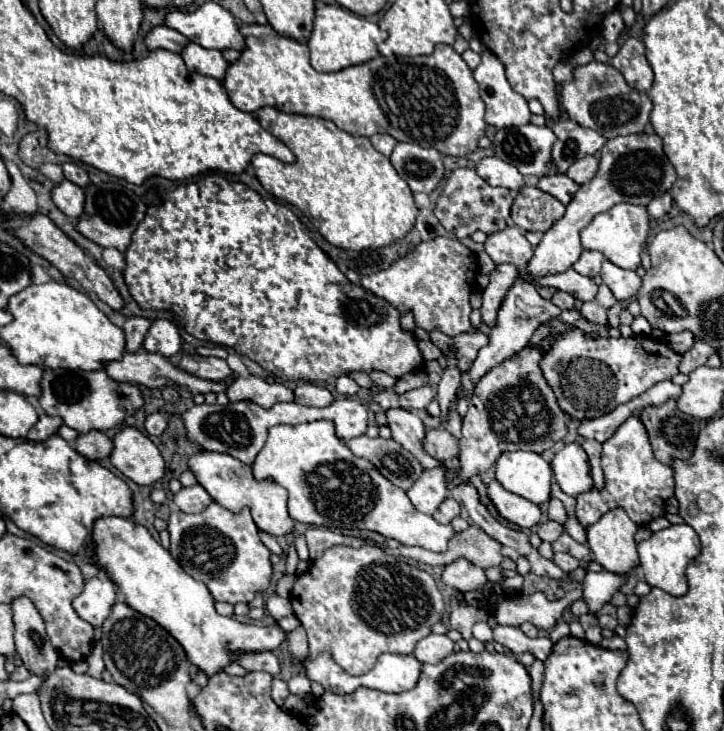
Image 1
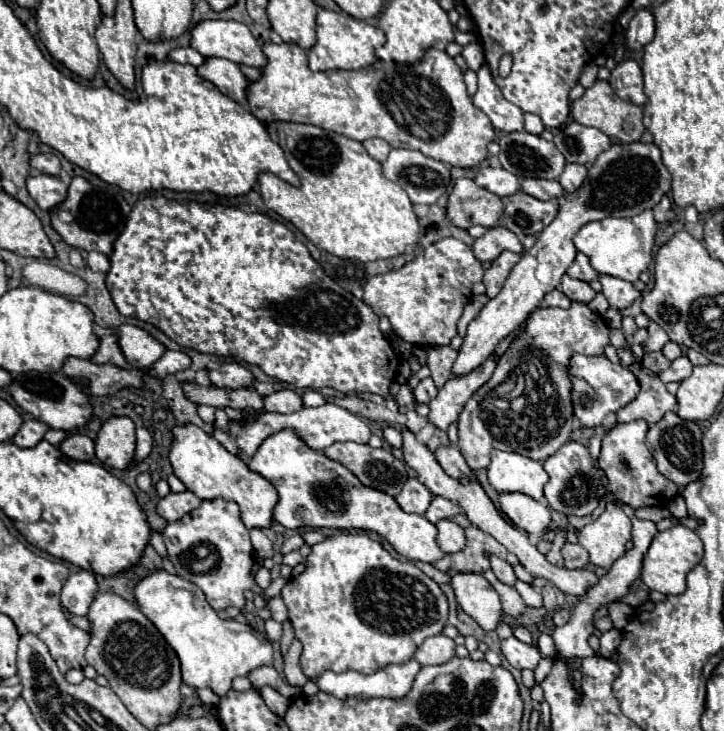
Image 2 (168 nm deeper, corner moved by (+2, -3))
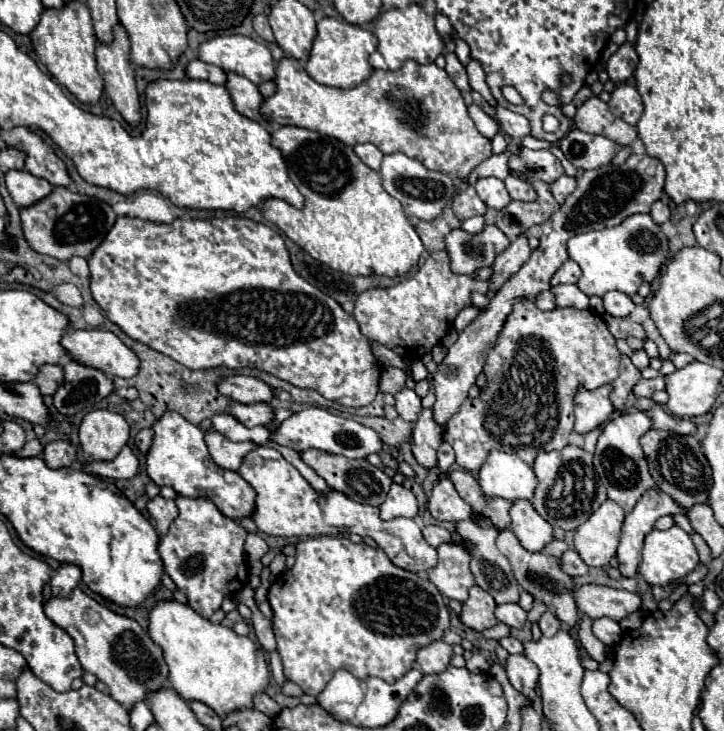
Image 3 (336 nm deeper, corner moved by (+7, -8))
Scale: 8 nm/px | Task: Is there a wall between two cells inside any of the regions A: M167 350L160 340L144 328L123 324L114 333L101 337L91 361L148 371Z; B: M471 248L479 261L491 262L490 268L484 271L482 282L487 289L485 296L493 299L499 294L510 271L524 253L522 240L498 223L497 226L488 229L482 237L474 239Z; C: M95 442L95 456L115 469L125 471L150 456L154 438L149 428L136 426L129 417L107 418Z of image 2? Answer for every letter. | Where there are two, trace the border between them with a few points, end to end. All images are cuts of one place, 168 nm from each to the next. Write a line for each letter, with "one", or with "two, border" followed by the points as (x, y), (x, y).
A: two, border (115, 332), (119, 335), (119, 346), (126, 358), (128, 367)
B: two, border (520, 254), (514, 253), (511, 250), (503, 250), (491, 262)
C: two, border (137, 427), (135, 429), (134, 449), (137, 462)

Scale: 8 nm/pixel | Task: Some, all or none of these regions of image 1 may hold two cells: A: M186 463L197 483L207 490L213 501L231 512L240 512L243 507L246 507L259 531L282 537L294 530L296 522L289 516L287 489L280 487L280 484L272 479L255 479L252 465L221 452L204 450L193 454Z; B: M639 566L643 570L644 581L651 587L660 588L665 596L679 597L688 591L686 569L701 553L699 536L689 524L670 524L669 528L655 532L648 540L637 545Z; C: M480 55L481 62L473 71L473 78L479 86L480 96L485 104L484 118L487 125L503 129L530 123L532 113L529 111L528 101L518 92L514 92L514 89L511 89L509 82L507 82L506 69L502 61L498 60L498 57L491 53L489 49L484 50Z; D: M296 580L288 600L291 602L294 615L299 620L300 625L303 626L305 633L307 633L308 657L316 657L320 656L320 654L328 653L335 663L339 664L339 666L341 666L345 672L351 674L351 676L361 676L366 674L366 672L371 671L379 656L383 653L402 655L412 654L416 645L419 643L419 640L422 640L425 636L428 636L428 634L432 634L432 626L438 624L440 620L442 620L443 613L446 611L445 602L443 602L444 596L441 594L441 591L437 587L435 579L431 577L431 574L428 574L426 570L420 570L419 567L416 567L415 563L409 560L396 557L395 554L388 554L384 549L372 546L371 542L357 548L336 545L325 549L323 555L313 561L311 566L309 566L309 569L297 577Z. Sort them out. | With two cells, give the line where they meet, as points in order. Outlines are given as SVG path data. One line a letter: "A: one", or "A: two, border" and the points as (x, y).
A: one
B: one
C: one
D: one

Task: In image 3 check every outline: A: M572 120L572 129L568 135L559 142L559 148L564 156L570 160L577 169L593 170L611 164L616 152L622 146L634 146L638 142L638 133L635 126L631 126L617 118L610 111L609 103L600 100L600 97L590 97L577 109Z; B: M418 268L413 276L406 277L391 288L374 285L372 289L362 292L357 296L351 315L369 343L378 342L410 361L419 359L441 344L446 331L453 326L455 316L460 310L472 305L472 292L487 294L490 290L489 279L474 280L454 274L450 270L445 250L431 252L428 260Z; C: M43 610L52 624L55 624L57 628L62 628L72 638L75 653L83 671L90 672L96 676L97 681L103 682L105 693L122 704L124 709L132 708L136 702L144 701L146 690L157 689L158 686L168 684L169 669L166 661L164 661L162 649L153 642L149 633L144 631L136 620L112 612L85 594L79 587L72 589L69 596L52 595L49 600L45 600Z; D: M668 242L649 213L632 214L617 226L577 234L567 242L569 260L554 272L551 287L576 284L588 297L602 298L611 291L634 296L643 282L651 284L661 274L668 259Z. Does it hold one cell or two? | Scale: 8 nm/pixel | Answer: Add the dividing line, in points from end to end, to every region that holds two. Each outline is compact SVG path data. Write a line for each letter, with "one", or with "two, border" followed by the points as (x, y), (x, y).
A: two, border (572, 128), (581, 129), (588, 133), (605, 135), (622, 145)
B: one
C: one
D: two, border (569, 259), (581, 270), (576, 284)

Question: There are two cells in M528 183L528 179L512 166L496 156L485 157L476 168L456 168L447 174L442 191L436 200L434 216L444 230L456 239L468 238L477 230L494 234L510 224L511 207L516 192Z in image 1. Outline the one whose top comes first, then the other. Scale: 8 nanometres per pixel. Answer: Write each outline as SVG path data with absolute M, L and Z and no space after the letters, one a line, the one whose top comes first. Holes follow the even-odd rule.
M496 156L481 159L474 170L490 186L508 188L515 194L528 183L528 179L515 166Z
M456 168L447 174L442 191L436 200L434 216L444 230L456 239L468 238L477 230L494 234L510 224L510 213L515 193L508 188L494 187L477 175L474 168Z

